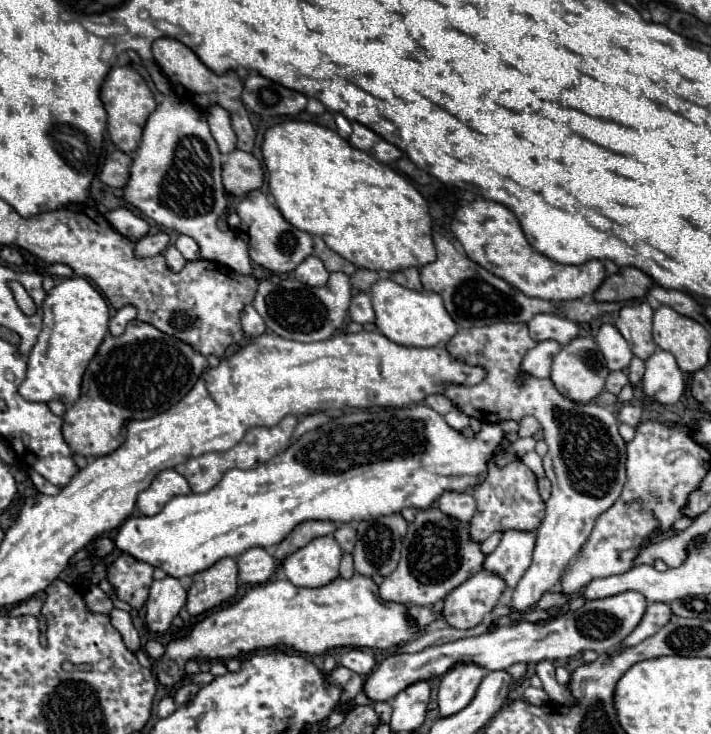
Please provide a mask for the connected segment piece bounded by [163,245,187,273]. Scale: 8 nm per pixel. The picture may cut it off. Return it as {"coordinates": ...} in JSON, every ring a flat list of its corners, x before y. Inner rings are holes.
{"coordinates":[[169,245,165,251,163,251,163,255,165,255,165,259,167,259,167,265,169,265,169,269,171,271,181,271,183,267,185,267,185,259,183,259,183,255,177,251,177,247,175,245]]}

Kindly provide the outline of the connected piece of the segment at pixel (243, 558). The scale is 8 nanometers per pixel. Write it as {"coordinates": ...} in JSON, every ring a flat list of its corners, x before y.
{"coordinates":[[253,547,237,557,237,567,241,581,259,585,259,583,267,583,273,577,277,563,271,557,271,553,267,553,263,547]]}

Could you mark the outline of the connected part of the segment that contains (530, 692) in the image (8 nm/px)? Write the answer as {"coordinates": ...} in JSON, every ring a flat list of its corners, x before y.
{"coordinates":[[527,687,525,689,525,701,531,705,543,705,549,701,547,693,543,689,535,689,535,687]]}

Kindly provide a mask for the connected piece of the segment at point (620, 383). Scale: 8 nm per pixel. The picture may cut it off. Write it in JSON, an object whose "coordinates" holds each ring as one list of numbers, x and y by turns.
{"coordinates":[[611,371,609,377,607,377,607,381,605,381,605,389,609,393,613,393,613,395,619,395,619,391,625,385,629,385,629,379,627,379,627,375,623,371]]}

